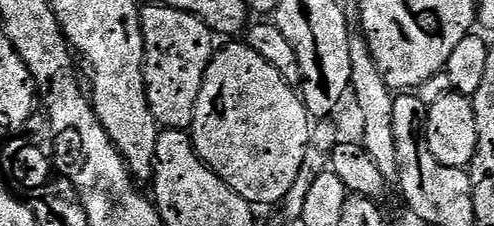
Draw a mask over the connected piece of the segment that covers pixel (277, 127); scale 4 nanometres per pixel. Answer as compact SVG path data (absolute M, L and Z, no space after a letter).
M237 42L226 43L229 45L222 52L220 49L209 61L209 69L205 72L205 81L193 111L193 145L201 156L201 161L249 205L277 206L291 190L292 183L303 166L311 131L311 117L294 85L284 80L281 72L275 70L267 58L259 58L259 54L255 54L248 43L233 43Z

